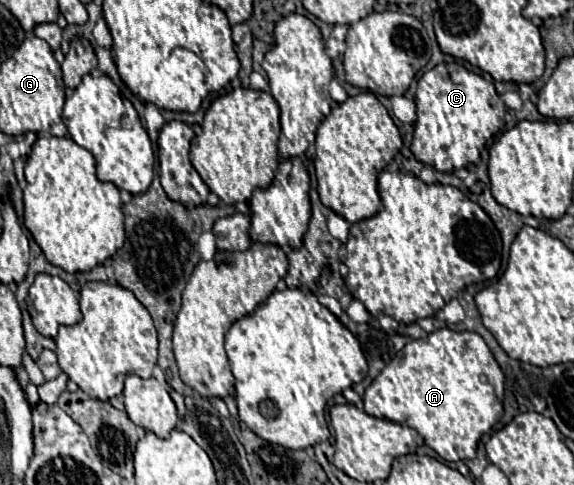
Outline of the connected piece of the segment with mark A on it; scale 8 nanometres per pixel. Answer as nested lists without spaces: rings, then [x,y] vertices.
[[[438,329],[406,347],[366,387],[364,411],[416,429],[444,461],[466,461],[476,455],[482,435],[500,421],[504,407],[504,373],[478,333]]]

